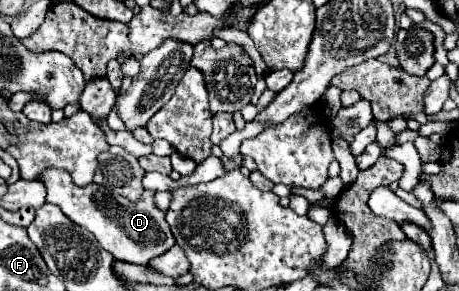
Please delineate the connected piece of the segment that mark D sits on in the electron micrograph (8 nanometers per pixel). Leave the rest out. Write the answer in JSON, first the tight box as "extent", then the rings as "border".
{"extent":[36,166,174,264],"border":[[[50,166],[36,178],[46,186],[46,202],[60,206],[60,210],[72,222],[92,232],[100,246],[106,248],[120,262],[148,264],[152,258],[174,246],[174,236],[168,222],[164,220],[164,212],[154,206],[152,190],[146,190],[136,202],[130,202],[126,198],[118,198],[118,194],[110,194],[98,184],[88,184],[84,188],[74,186],[70,174],[60,168]]]}

